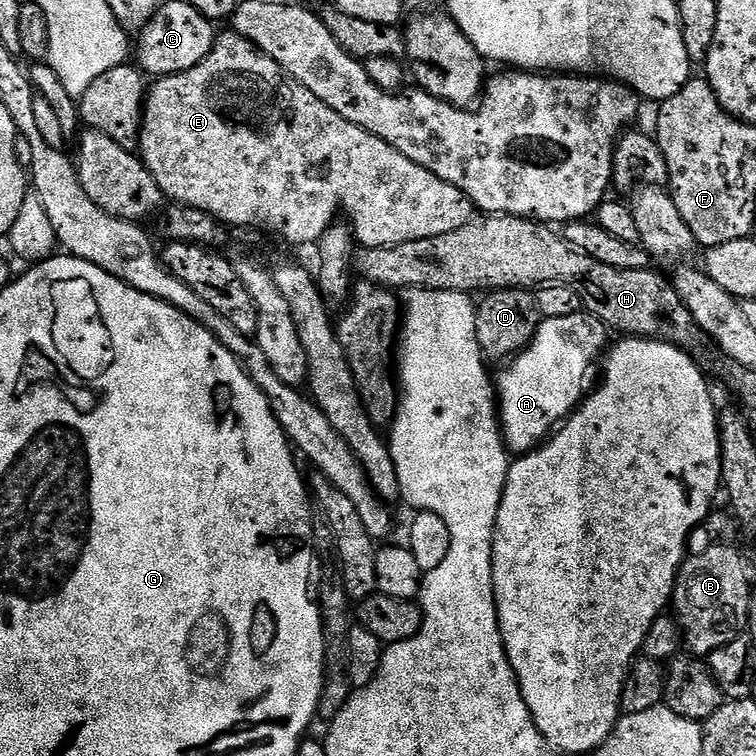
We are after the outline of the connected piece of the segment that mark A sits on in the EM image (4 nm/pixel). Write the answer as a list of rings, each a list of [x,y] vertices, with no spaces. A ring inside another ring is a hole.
[[[587,310],[566,314],[566,318],[541,319],[531,344],[505,367],[509,368],[500,380],[498,376],[495,381],[500,426],[509,453],[523,454],[540,447],[557,425],[567,421],[580,407],[593,383],[596,359],[600,351],[602,356],[609,347],[608,335],[608,325]]]

